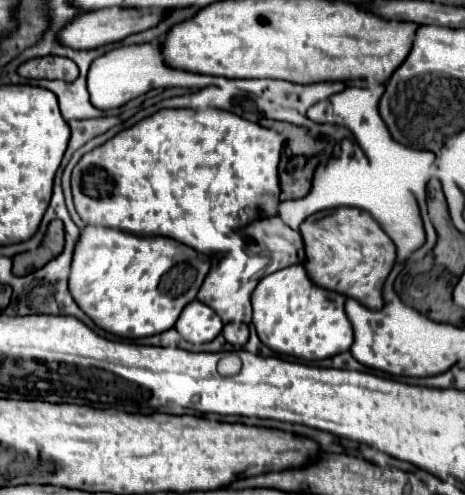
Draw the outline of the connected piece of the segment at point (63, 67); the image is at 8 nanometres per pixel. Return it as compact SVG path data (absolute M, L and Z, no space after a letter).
M41 57L19 65L17 73L25 79L63 79L75 81L79 75L77 65L65 57Z

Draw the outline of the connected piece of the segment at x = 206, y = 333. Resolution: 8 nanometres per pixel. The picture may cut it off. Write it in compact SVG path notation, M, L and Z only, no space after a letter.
M191 301L191 305L187 305L187 309L183 309L179 321L175 323L175 329L189 343L201 345L201 343L213 341L221 333L223 321L205 303Z

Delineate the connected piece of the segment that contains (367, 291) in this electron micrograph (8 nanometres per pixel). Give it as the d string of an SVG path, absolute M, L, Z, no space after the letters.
M339 207L315 213L303 221L301 235L307 253L305 269L315 285L357 299L369 309L383 307L381 291L395 263L395 245L367 211Z

